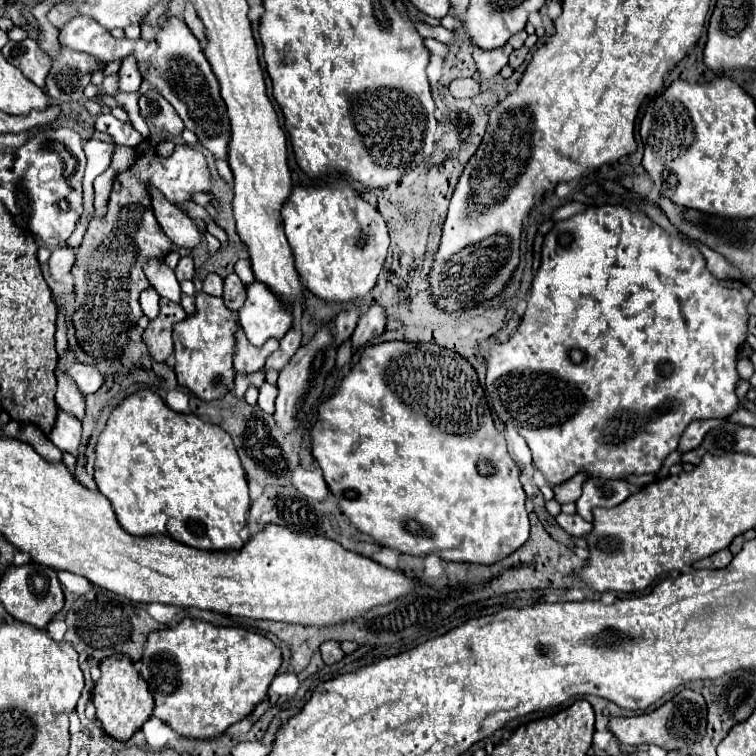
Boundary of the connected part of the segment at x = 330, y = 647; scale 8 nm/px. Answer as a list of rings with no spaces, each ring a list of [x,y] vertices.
[[[327,641],[327,643],[321,645],[321,655],[323,655],[325,665],[333,665],[333,663],[341,661],[345,653],[341,651],[341,647],[339,647],[337,641]]]

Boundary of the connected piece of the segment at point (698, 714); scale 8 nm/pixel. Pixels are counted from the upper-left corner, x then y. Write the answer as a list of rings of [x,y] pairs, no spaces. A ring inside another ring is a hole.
[[[683,689],[679,695],[675,695],[671,701],[663,703],[659,709],[635,715],[635,717],[613,717],[609,721],[609,731],[619,739],[621,745],[641,745],[641,743],[655,743],[667,751],[679,751],[689,749],[693,743],[701,741],[707,727],[707,705],[701,693]]]

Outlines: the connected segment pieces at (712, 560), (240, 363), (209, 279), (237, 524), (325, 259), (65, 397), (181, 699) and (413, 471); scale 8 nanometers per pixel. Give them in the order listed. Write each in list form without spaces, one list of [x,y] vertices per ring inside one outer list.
[[[723,549],[723,551],[719,551],[719,553],[715,553],[715,555],[711,555],[711,557],[703,559],[703,561],[699,561],[699,563],[695,563],[693,567],[705,567],[705,569],[723,569],[723,567],[727,567],[727,565],[731,563],[731,559],[733,559],[731,551],[729,551],[729,549]]]
[[[243,329],[237,331],[237,353],[235,353],[235,371],[241,375],[249,375],[259,371],[265,365],[265,359],[279,347],[279,341],[269,339],[263,347],[255,347],[243,335]]]
[[[215,273],[207,275],[205,281],[203,281],[203,291],[205,291],[207,295],[221,297],[221,295],[223,295],[223,279],[221,279],[219,275],[215,275]]]
[[[143,389],[113,409],[95,449],[95,483],[111,501],[119,525],[137,537],[167,535],[183,545],[205,551],[241,549],[241,529],[247,525],[249,489],[231,437],[197,415],[171,411],[157,393]]]
[[[339,181],[335,187],[295,187],[287,203],[283,205],[283,225],[295,255],[295,267],[301,275],[301,283],[319,299],[331,303],[349,303],[365,299],[377,283],[377,275],[387,257],[389,233],[381,213],[363,201],[349,183]]]
[[[67,351],[65,359],[57,367],[57,395],[55,395],[55,401],[57,401],[61,411],[65,411],[65,413],[69,413],[69,415],[73,415],[75,419],[81,421],[85,417],[85,397],[77,391],[77,385],[67,375],[67,367],[71,363],[75,363],[75,355],[73,355],[73,351]]]
[[[185,617],[173,627],[151,631],[151,635],[147,635],[139,675],[147,681],[155,699],[153,715],[167,723],[177,735],[203,741],[221,735],[229,725],[245,719],[267,695],[267,687],[279,667],[281,651],[267,637],[241,627],[215,627],[211,623]]]
[[[391,341],[365,347],[359,363],[339,383],[337,393],[319,405],[319,419],[311,429],[311,439],[313,439],[313,457],[317,459],[323,477],[333,497],[337,499],[341,511],[359,531],[367,533],[383,547],[391,547],[401,553],[417,557],[435,553],[443,561],[491,565],[517,551],[529,539],[529,519],[525,511],[525,491],[519,483],[519,467],[507,453],[505,437],[493,425],[493,417],[487,407],[485,393],[477,381],[475,369],[467,363],[467,359],[463,359],[455,351],[431,343],[407,343],[407,341]]]

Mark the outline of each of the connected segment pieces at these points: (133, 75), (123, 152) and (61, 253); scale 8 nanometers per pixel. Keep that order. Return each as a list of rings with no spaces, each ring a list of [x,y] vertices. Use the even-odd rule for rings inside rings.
[[[129,55],[119,69],[119,89],[121,91],[137,91],[141,81],[143,81],[143,77],[137,69],[137,59],[133,55]]]
[[[117,145],[113,151],[113,157],[111,157],[111,169],[115,173],[121,173],[121,171],[127,171],[133,163],[135,163],[135,149]]]
[[[59,245],[53,249],[51,257],[49,257],[49,273],[51,273],[51,279],[53,281],[61,281],[61,277],[65,273],[71,271],[75,263],[75,251],[65,247],[65,245]]]

